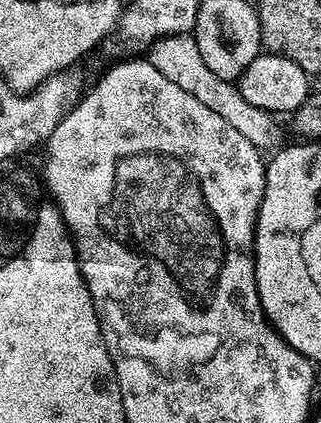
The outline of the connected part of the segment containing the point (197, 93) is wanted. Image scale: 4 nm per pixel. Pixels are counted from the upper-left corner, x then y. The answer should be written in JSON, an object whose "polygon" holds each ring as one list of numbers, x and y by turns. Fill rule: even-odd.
{"polygon":[[194,35,166,36,155,41,150,45,149,59,153,66,157,66,157,70,161,70,161,74,165,74,165,78,169,78,169,82,177,82,181,90,193,94,193,98,209,106,213,114,221,114,221,118,225,118,225,122,229,122,233,130,249,138,249,142,253,142,255,148,268,150,267,148,275,148,282,142,283,128,275,121,278,119,272,113,257,110,257,106,245,102,245,98,241,98,238,87,232,81,217,78,217,74,213,74,213,70,205,66,205,58,201,58,201,50,197,50]]}

